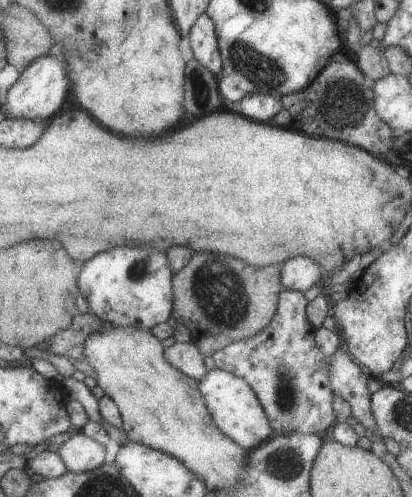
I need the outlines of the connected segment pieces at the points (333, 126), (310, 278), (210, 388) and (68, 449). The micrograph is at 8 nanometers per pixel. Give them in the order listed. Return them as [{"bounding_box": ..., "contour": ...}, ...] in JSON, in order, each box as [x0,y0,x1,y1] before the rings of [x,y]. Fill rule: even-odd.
[{"bounding_box":[280,62,396,156],"contour":[[[354,62],[329,63],[312,80],[308,88],[280,96],[283,109],[292,114],[288,129],[305,133],[309,137],[338,140],[370,152],[373,156],[386,156],[394,146],[396,132],[383,122],[374,110],[374,92],[366,84],[366,76]]]},{"bounding_box":[281,256,322,293],"contour":[[[294,256],[284,262],[281,270],[283,289],[305,293],[316,285],[322,276],[322,268],[308,256]]]},{"bounding_box":[198,370,274,450],"contour":[[[210,370],[198,381],[198,390],[206,402],[206,408],[216,428],[240,448],[253,450],[274,436],[268,416],[262,410],[258,396],[254,396],[254,390],[248,386],[246,380],[224,370]]]},{"bounding_box":[58,431,106,473],"contour":[[[81,431],[61,444],[58,453],[67,471],[74,473],[99,468],[104,465],[106,458],[106,448],[100,442],[85,436]]]}]

